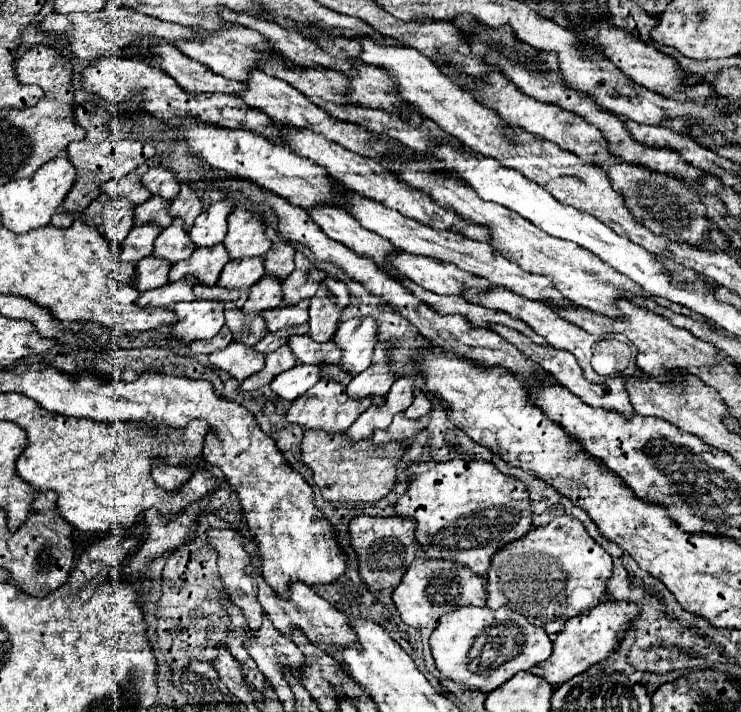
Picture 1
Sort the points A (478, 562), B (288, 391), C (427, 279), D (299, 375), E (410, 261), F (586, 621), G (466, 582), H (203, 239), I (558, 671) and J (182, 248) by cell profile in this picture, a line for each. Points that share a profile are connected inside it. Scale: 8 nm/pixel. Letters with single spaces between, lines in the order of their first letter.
A
B D
C E
F I
G
H
J

